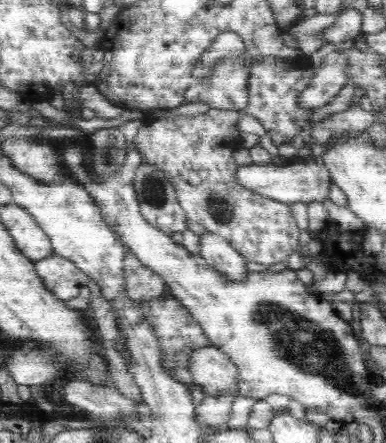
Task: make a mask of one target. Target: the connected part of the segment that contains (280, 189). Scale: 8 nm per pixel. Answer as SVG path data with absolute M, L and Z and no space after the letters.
M311 156L308 162L294 163L288 166L277 166L272 162L266 165L251 164L239 166L236 171L237 184L243 188L259 194L263 198L273 199L288 205L297 202L304 204L325 202L329 199L329 187L331 180L329 170L324 166L320 157Z

